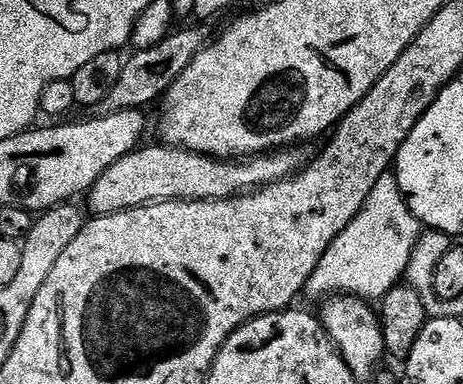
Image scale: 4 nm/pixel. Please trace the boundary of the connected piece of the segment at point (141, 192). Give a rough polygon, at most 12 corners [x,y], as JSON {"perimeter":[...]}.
{"perimeter":[[137,147],[86,194],[93,214],[225,201],[300,172],[303,148],[221,159]]}

